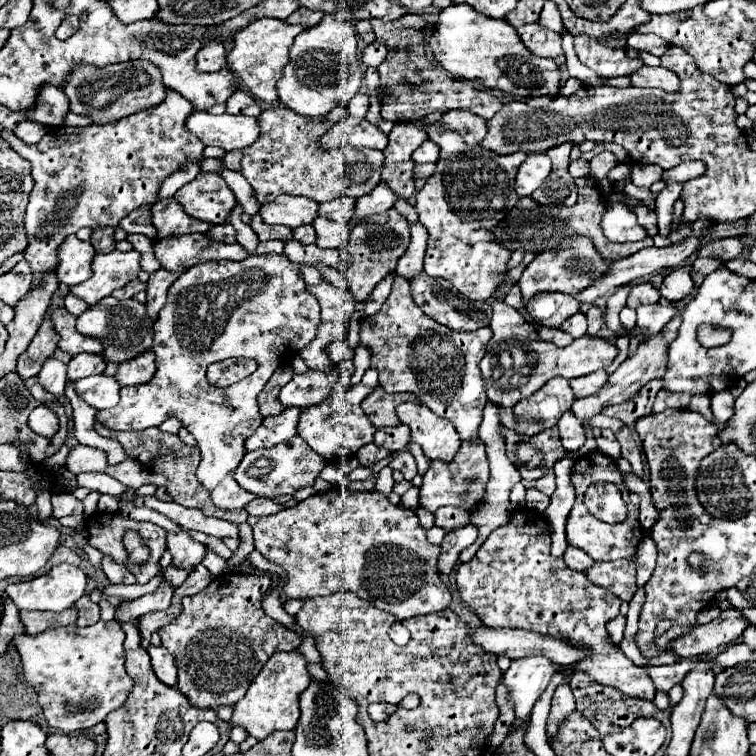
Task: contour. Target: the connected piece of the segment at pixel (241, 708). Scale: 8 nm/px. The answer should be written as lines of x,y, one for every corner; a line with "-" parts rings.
299,651
273,653
263,665
259,675
249,685
243,699
233,705
231,725
243,727
251,737
263,741
273,731
295,729
299,721
299,693
311,683
311,675
305,669
305,657

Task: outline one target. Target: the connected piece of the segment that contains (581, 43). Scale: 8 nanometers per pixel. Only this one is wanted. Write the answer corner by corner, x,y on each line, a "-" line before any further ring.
575,37
579,57
591,67
599,77
621,77
631,75
643,65
641,59
631,59
623,49
611,49
599,41
587,37

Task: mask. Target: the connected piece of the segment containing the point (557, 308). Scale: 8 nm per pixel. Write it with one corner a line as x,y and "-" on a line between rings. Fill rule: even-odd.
537,293
529,305
527,311
531,317
545,327
561,327
565,319
569,319
573,313
579,311
579,303
565,293

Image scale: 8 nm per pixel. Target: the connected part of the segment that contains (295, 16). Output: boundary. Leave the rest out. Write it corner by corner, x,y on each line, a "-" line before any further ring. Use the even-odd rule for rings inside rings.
299,7
295,13
291,13
291,17
287,17
289,25
303,25
305,29
311,29
315,25
319,25
323,19
323,13
315,13
311,9
303,9

